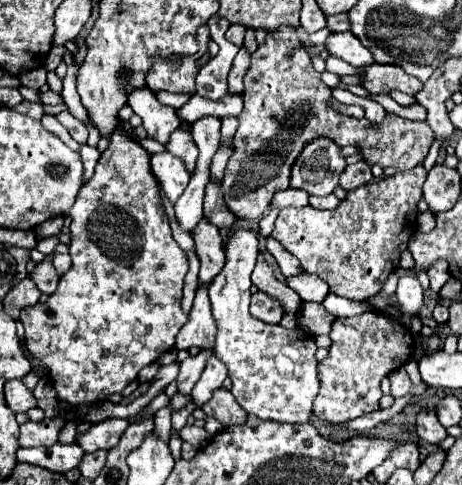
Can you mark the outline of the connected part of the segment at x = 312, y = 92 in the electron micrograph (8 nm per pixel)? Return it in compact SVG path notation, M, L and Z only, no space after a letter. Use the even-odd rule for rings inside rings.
M284 26L282 30L278 30L278 34L268 34L266 42L258 46L258 50L252 54L252 64L244 78L244 110L238 116L240 126L234 134L234 154L228 160L226 174L222 180L224 204L236 218L244 218L244 220L260 218L268 210L268 204L274 192L288 188L290 166L294 164L294 158L298 158L302 146L318 136L330 136L340 146L360 144L360 150L364 152L366 162L380 164L382 168L392 166L396 170L408 170L426 158L432 146L434 132L424 122L412 122L412 120L404 120L400 116L388 114L382 124L372 128L366 118L356 120L352 116L344 116L328 108L330 94L332 90L320 80L320 74L312 68L310 56L302 46L296 30L290 30Z

